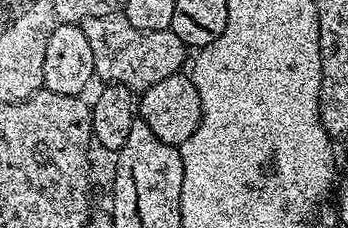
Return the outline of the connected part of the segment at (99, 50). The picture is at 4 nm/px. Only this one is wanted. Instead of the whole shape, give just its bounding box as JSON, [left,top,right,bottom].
[82,16,189,94]

